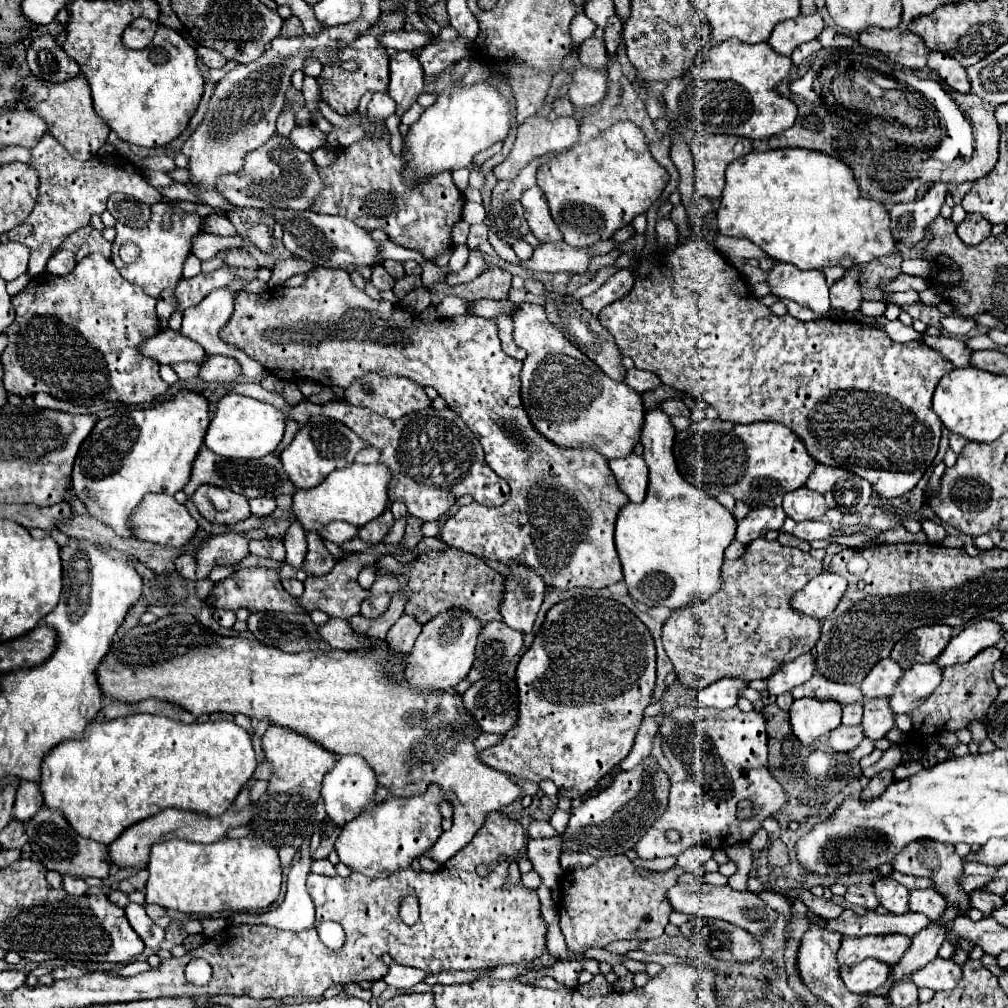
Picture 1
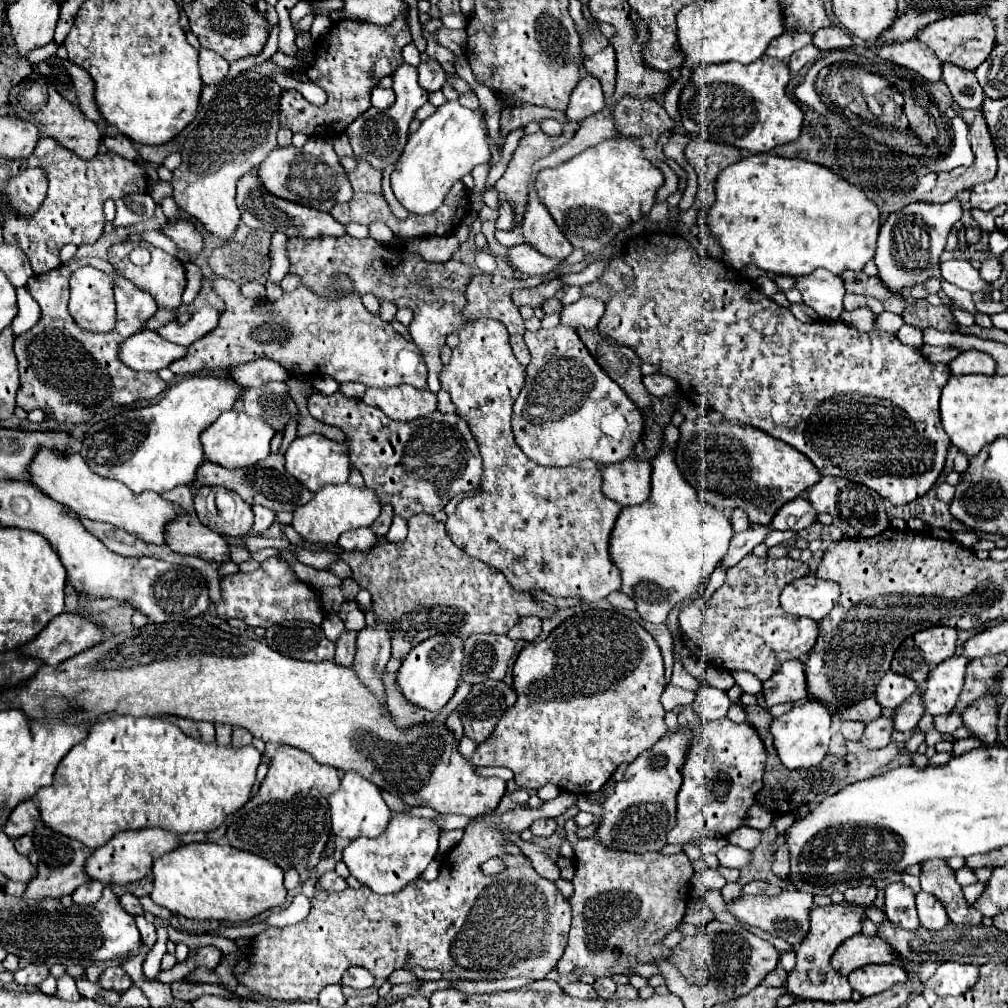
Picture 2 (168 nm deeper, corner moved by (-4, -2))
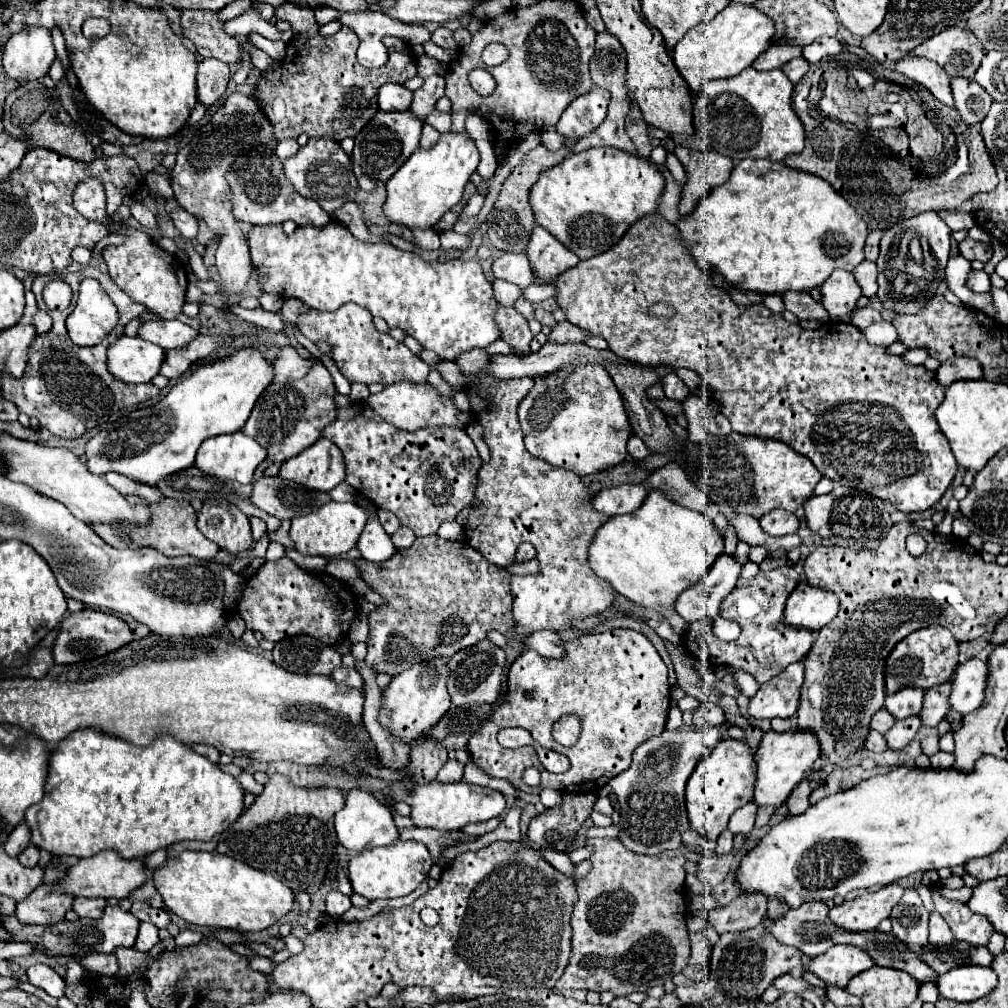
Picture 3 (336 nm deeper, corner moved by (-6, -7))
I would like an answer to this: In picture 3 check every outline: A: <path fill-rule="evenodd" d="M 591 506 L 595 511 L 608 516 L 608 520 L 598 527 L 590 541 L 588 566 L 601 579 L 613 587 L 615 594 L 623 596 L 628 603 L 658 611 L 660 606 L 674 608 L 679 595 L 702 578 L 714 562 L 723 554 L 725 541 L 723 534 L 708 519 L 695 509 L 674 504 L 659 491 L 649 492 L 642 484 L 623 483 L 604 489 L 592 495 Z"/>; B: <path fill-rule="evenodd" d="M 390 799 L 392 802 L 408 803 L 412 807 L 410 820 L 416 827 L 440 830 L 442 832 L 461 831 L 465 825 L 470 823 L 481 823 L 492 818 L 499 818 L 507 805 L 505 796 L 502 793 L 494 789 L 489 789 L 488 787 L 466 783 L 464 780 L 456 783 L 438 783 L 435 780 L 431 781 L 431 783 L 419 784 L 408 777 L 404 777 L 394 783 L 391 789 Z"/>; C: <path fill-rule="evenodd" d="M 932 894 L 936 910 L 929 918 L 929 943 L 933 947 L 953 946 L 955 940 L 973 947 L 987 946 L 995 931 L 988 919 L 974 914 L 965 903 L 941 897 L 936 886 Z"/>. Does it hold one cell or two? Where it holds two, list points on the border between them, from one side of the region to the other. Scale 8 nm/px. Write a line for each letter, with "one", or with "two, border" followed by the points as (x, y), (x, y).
A: two, border (648, 491), (636, 510), (608, 518)
B: one
C: two, border (935, 911), (941, 916), (955, 939)

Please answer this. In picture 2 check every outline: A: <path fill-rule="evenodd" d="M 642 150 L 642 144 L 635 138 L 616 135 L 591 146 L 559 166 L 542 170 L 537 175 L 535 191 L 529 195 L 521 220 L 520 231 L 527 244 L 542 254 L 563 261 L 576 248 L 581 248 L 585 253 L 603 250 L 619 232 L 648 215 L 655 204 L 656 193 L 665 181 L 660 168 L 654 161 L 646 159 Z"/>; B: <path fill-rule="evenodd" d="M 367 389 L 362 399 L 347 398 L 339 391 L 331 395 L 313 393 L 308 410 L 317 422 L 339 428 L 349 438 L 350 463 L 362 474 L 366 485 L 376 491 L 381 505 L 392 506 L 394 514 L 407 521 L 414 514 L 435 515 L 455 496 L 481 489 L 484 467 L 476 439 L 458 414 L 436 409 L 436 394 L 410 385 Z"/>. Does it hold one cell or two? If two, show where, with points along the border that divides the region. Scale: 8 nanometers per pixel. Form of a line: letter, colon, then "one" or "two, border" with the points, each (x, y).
A: two, border (533, 192), (551, 215), (561, 233), (575, 248)
B: two, border (361, 401), (379, 408), (391, 419), (400, 421), (409, 421), (436, 410)

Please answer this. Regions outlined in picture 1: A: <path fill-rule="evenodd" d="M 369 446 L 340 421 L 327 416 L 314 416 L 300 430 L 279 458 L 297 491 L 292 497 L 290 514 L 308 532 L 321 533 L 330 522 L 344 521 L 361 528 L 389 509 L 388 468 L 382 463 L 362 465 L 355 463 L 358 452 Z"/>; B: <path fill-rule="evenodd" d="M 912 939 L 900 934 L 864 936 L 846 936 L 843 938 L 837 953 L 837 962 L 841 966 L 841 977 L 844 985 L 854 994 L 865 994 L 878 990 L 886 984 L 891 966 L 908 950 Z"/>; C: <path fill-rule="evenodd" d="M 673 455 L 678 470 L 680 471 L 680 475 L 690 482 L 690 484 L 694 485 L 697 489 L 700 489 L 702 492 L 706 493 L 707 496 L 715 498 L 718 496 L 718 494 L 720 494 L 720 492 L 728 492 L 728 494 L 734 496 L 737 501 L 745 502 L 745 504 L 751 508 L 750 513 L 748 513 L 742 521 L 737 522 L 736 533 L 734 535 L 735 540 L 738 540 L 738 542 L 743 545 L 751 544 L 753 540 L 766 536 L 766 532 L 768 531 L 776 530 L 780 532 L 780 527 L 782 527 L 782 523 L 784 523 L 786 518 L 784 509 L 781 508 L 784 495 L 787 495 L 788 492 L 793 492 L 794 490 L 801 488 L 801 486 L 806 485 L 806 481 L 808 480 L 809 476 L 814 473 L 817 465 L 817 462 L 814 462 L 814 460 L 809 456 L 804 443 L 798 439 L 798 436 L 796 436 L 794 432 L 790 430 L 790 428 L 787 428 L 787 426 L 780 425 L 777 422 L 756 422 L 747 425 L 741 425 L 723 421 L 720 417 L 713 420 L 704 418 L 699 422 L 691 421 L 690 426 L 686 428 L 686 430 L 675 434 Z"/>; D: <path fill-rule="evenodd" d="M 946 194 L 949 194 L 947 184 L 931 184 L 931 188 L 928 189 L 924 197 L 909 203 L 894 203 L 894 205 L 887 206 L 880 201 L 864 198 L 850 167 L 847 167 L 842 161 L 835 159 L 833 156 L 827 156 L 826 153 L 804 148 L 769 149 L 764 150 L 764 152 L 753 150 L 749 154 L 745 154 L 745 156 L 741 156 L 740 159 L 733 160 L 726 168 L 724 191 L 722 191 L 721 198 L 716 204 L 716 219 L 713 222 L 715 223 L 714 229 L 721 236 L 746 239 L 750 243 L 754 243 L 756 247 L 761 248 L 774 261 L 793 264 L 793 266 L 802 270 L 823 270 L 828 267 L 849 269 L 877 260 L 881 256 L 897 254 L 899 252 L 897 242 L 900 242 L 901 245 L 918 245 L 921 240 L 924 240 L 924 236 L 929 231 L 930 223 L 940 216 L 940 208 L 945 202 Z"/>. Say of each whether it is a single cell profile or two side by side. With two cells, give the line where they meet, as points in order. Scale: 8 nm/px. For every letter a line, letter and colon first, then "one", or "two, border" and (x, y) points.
A: two, border (354, 463), (335, 469), (316, 485), (307, 489), (297, 489)
B: two, border (841, 967), (858, 963), (867, 957), (880, 959), (890, 967)
C: two, border (780, 505), (754, 507), (751, 509)
D: two, border (888, 206), (888, 228), (895, 243)

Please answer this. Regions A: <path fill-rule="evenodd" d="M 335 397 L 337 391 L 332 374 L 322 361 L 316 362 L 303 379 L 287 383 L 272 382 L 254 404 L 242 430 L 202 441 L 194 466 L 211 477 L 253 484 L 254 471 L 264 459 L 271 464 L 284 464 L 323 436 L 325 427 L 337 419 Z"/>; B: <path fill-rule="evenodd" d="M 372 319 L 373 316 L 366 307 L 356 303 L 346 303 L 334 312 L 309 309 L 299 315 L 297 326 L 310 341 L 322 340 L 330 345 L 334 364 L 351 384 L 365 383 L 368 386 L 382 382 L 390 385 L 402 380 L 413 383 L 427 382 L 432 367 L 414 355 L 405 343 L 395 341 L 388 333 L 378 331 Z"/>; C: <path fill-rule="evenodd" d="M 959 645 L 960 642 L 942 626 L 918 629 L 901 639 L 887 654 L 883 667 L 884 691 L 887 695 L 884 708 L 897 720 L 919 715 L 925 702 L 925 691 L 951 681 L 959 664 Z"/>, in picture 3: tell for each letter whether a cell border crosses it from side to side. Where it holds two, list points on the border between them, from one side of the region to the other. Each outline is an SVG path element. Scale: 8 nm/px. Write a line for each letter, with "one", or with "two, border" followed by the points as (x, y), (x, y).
A: two, border (241, 431), (252, 437), (264, 449), (266, 453), (265, 458)
B: one
C: two, border (924, 691), (919, 687), (906, 686), (895, 693), (887, 695)

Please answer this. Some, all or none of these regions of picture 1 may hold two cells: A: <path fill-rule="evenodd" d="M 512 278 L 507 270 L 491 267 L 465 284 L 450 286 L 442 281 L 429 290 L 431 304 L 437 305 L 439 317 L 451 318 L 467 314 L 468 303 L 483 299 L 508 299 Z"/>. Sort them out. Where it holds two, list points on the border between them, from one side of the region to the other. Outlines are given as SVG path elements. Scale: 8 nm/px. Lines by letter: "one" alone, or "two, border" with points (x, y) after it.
A: two, border (469, 302), (463, 297), (448, 294), (436, 304)

